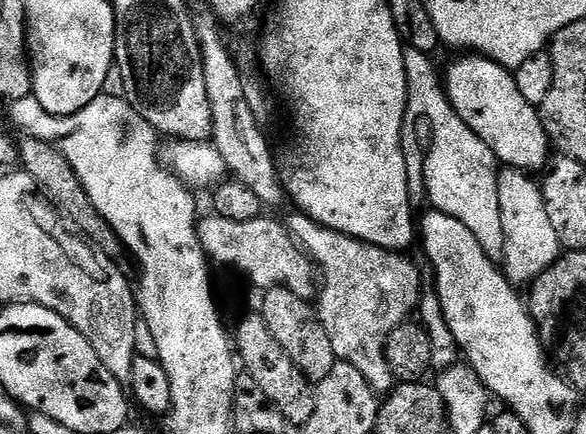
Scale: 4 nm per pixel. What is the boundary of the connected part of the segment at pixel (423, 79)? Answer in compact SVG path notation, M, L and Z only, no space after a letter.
M405 47L406 114L409 119L426 118L431 126L431 144L425 151L422 176L429 204L449 214L472 231L490 261L501 263L504 231L498 202L500 166L494 152L468 126L446 96L445 87L427 53Z

